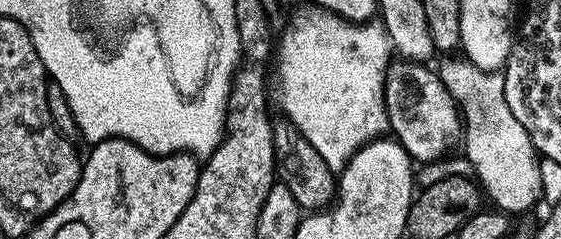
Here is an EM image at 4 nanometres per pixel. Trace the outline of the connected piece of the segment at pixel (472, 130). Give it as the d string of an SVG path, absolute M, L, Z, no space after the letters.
M453 56L443 61L437 67L441 83L447 88L448 94L458 105L463 121L463 142L465 138L464 157L471 164L472 173L480 184L484 195L496 209L505 213L519 214L533 207L545 194L542 184L542 170L540 159L531 138L526 129L519 123L507 105L505 75L500 71L487 71L480 69L477 65L466 58L453 59Z

